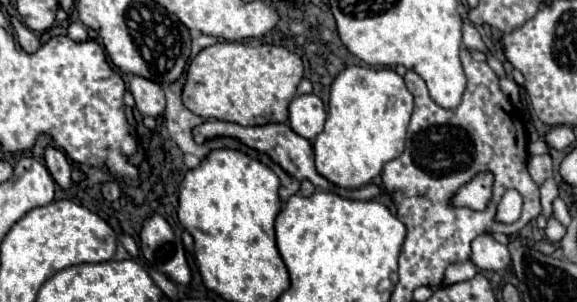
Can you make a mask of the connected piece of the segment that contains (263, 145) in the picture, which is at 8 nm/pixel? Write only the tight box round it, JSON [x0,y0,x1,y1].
[194,120,382,200]

